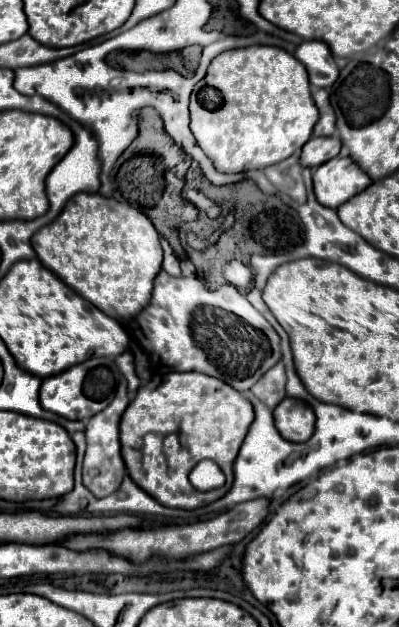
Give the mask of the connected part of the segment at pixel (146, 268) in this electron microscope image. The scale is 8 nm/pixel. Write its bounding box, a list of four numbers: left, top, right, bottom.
[31,194,163,320]

